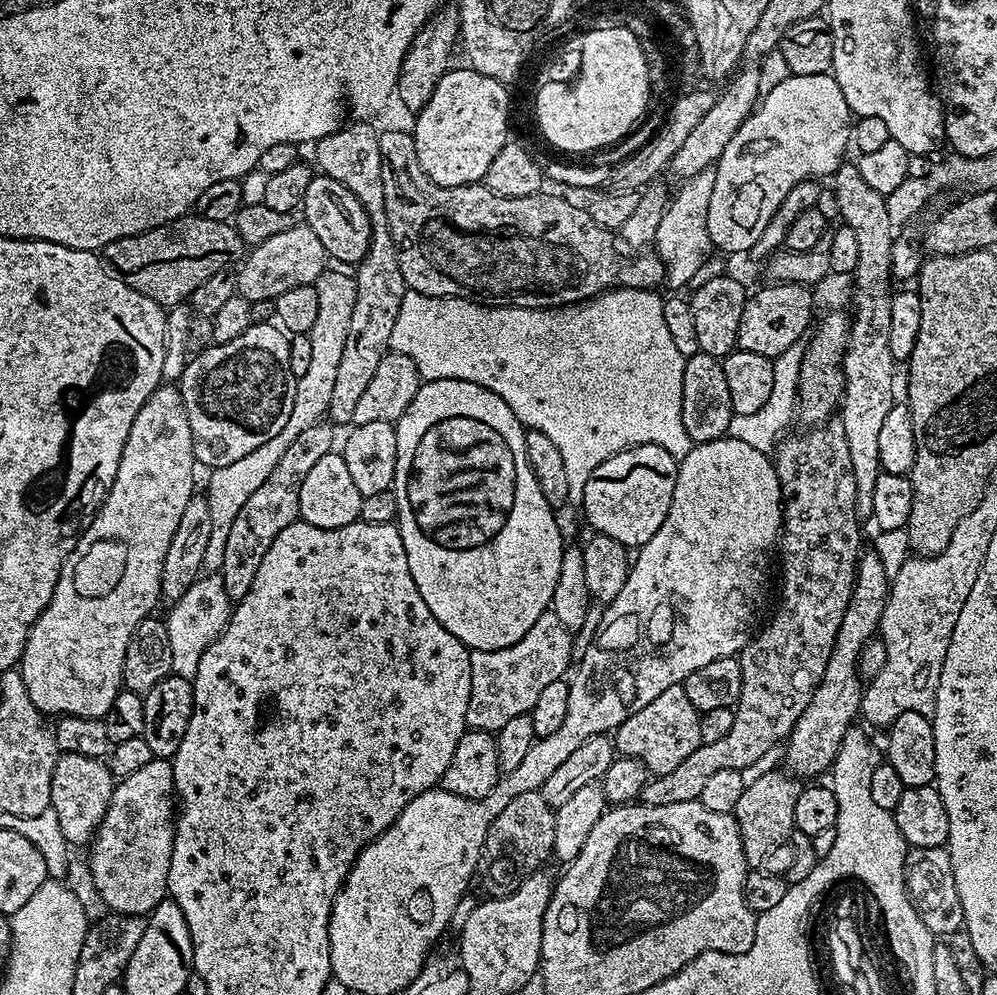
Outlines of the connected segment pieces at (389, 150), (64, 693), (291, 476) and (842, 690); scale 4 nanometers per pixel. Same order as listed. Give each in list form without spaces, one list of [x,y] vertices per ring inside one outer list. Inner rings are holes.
[[[400,128],[381,131],[378,150],[382,154],[388,229],[398,250],[402,278],[411,291],[423,296],[458,296],[498,308],[559,310],[579,305],[617,286],[655,289],[664,284],[664,264],[655,251],[644,250],[633,255],[636,256],[633,260],[623,260],[613,233],[598,226],[587,207],[579,208],[560,196],[547,196],[544,190],[526,198],[502,198],[480,182],[453,188],[436,184],[420,169],[416,138],[411,131],[403,132]]]
[[[161,383],[159,388],[150,394],[148,401],[138,410],[134,418],[134,426],[130,426],[128,440],[122,450],[122,458],[118,462],[118,474],[110,486],[108,496],[103,504],[96,510],[95,516],[80,533],[74,550],[64,559],[64,565],[60,571],[60,577],[56,583],[56,589],[52,600],[46,606],[43,614],[32,624],[26,638],[24,652],[20,655],[18,670],[22,674],[22,682],[26,682],[26,694],[30,694],[30,702],[45,717],[59,718],[61,716],[81,716],[82,718],[94,718],[99,720],[110,710],[110,702],[122,691],[122,662],[126,658],[126,646],[130,642],[130,634],[138,626],[138,622],[153,615],[156,600],[161,599],[160,579],[162,578],[162,562],[166,562],[166,550],[170,550],[170,538],[174,538],[174,530],[178,530],[178,521],[182,519],[182,510],[186,510],[186,502],[194,495],[192,488],[192,468],[194,469],[194,457],[192,455],[192,435],[186,418],[186,406],[182,402],[182,394],[175,383]]]
[[[328,422],[306,426],[306,430],[302,430],[302,434],[298,434],[290,446],[286,446],[286,454],[278,458],[278,466],[270,470],[266,482],[247,498],[242,510],[238,511],[230,534],[227,535],[225,562],[218,571],[229,601],[238,602],[248,593],[254,582],[254,574],[258,574],[258,566],[262,566],[262,558],[266,558],[266,550],[270,550],[270,542],[274,542],[274,538],[278,538],[286,526],[300,520],[302,482],[318,458],[333,451],[332,431],[333,425]]]
[[[873,550],[861,551],[856,561],[856,581],[852,584],[852,597],[846,606],[846,614],[842,618],[842,626],[838,630],[838,638],[830,654],[830,662],[826,666],[824,677],[814,690],[814,698],[810,698],[810,706],[802,710],[786,741],[786,768],[789,773],[800,778],[816,778],[819,777],[816,776],[819,772],[827,773],[831,769],[844,741],[846,730],[853,727],[855,720],[852,719],[860,712],[862,680],[860,684],[855,664],[860,660],[860,647],[863,646],[864,640],[877,635],[880,615],[888,601],[889,587],[890,577],[878,554]]]

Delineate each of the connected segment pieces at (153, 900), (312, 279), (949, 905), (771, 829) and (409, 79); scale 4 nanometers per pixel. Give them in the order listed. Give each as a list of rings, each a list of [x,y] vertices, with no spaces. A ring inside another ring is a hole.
[[[153,758],[113,787],[112,800],[87,849],[88,872],[105,909],[147,917],[165,900],[175,833],[172,761]]]
[[[298,222],[290,230],[282,230],[282,234],[274,234],[274,238],[255,245],[243,257],[239,268],[240,273],[237,271],[234,276],[239,295],[250,301],[275,300],[286,290],[294,290],[294,286],[315,284],[326,271],[326,253],[322,242],[318,242],[318,234],[308,224]]]
[[[947,847],[909,848],[904,859],[904,885],[918,918],[922,918],[922,926],[926,926],[933,937],[947,938],[964,928],[962,898],[958,898],[954,866],[950,866]]]
[[[773,770],[762,774],[754,782],[744,786],[742,798],[738,798],[735,818],[742,838],[742,854],[746,854],[749,866],[760,866],[764,859],[775,848],[780,848],[789,843],[795,829],[794,806],[798,802],[802,784],[795,775],[784,770]]]
[[[445,3],[432,13],[430,19],[422,25],[418,30],[418,34],[414,38],[412,45],[406,50],[404,61],[400,67],[400,76],[396,79],[395,99],[400,99],[400,104],[404,108],[409,108],[412,114],[421,112],[426,106],[426,102],[430,102],[430,94],[434,94],[434,86],[448,72],[452,60],[452,47],[457,47],[460,38],[460,10],[455,3]]]

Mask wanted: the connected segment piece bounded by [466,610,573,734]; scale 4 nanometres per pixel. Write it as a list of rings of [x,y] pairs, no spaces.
[[[546,611],[514,646],[502,650],[469,651],[470,702],[466,706],[466,725],[471,730],[497,733],[506,722],[527,716],[545,686],[561,679],[573,663],[571,644],[573,633],[562,626],[558,614]]]

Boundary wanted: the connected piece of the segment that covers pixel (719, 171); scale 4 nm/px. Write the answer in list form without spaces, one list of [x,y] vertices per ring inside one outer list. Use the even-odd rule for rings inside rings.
[[[827,72],[805,76],[790,75],[766,94],[759,101],[756,111],[746,118],[746,122],[742,122],[738,134],[730,138],[730,146],[722,150],[720,159],[714,165],[714,194],[710,194],[708,211],[708,233],[713,249],[724,254],[747,253],[751,250],[758,242],[762,230],[766,230],[766,226],[774,218],[774,210],[782,206],[782,198],[786,198],[786,194],[790,194],[790,190],[794,190],[798,182],[813,175],[812,164],[837,163],[836,116],[848,115],[846,98],[842,98],[842,90],[835,76]]]

